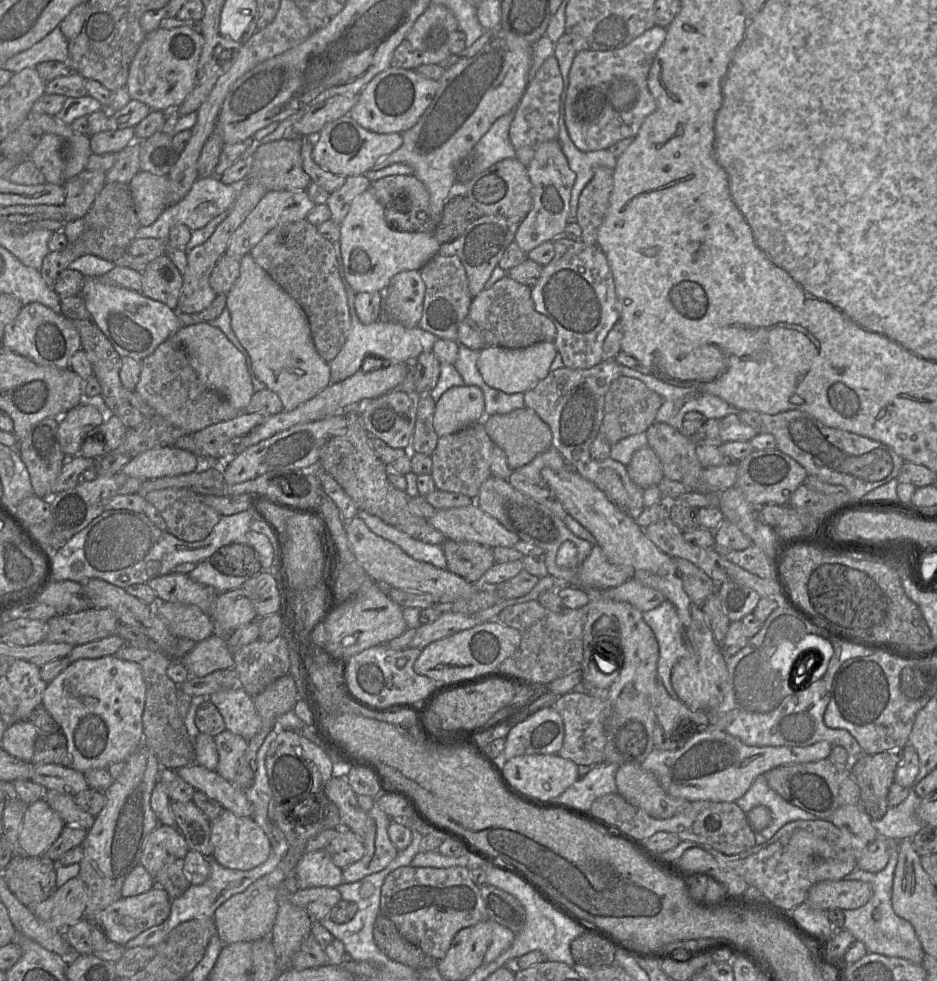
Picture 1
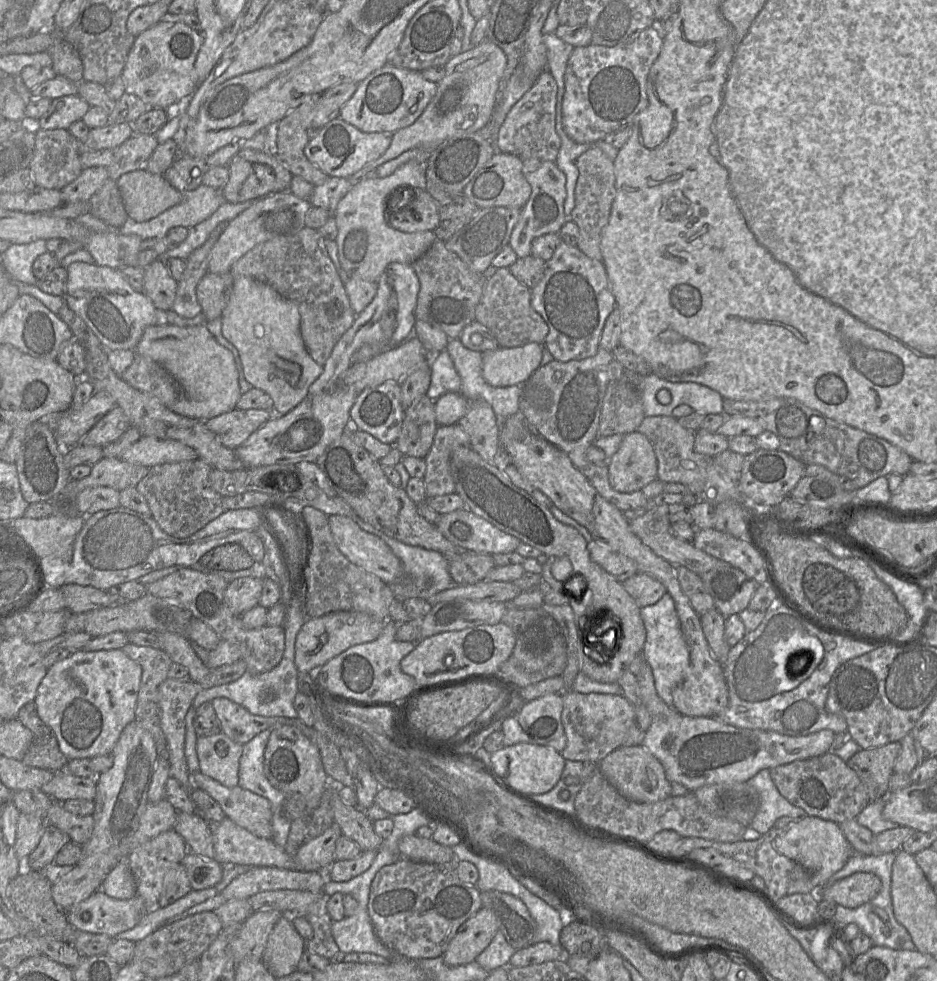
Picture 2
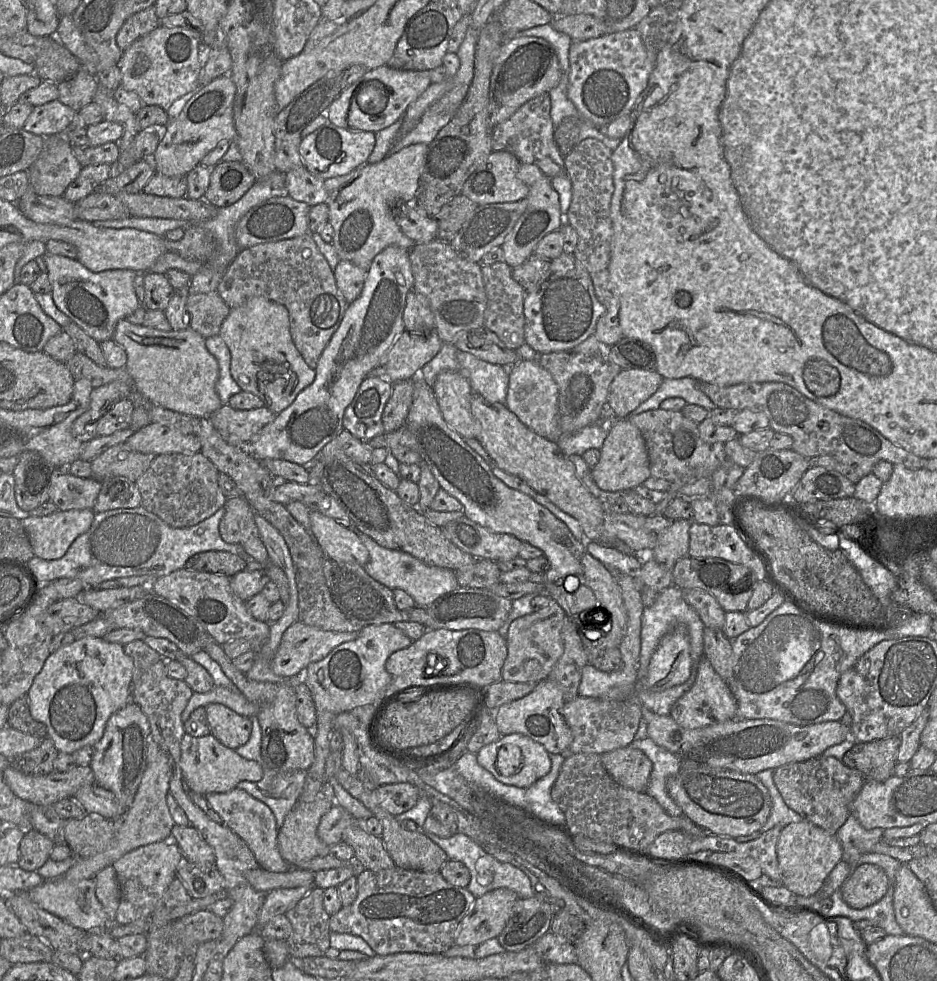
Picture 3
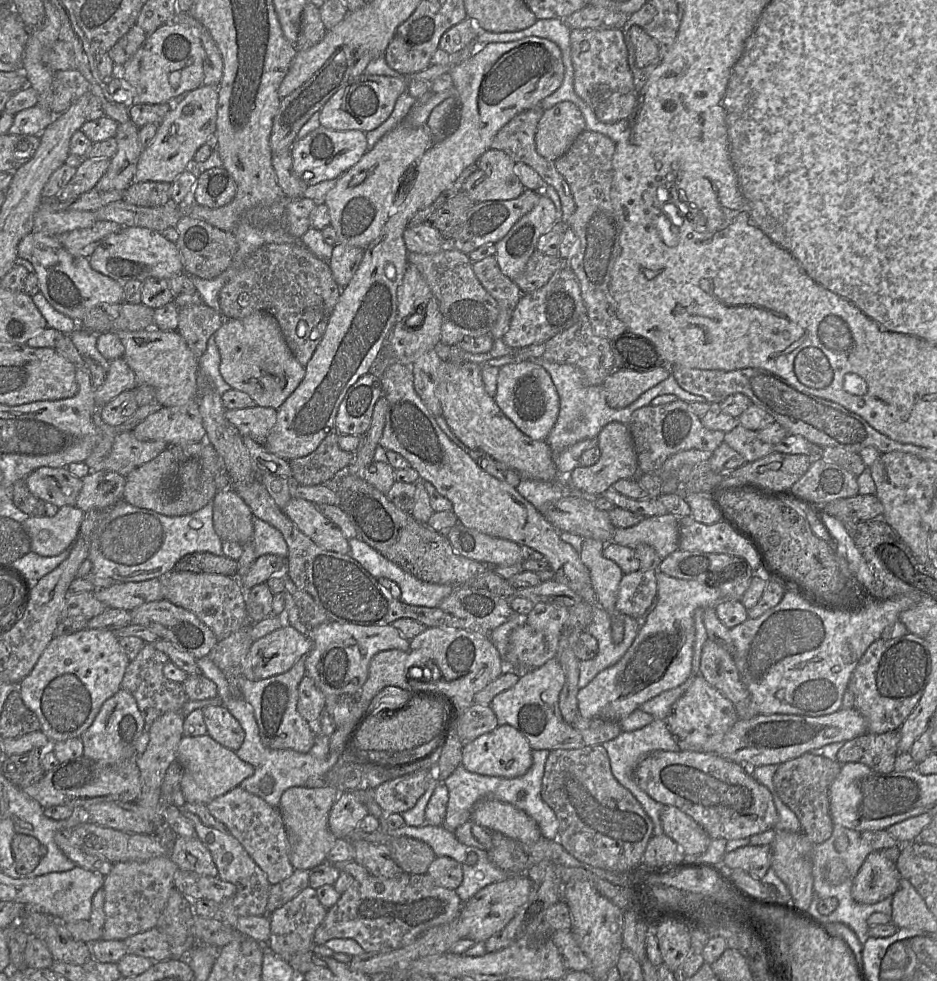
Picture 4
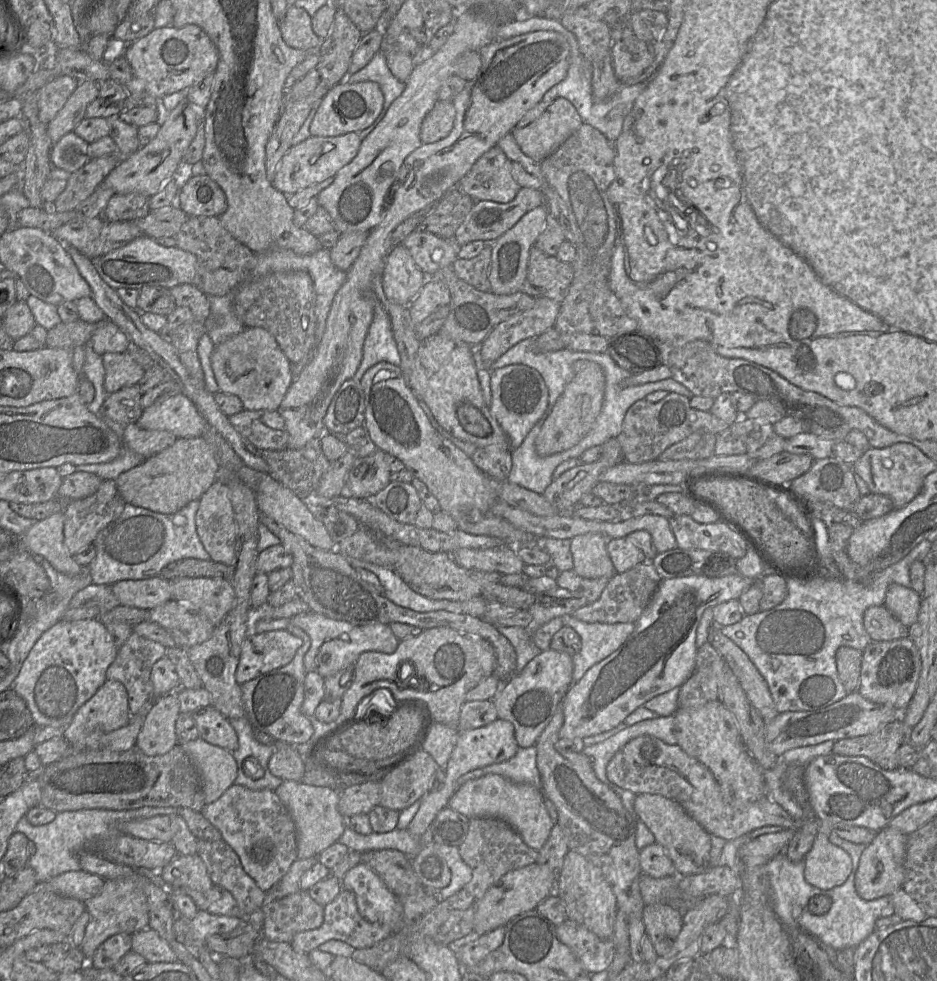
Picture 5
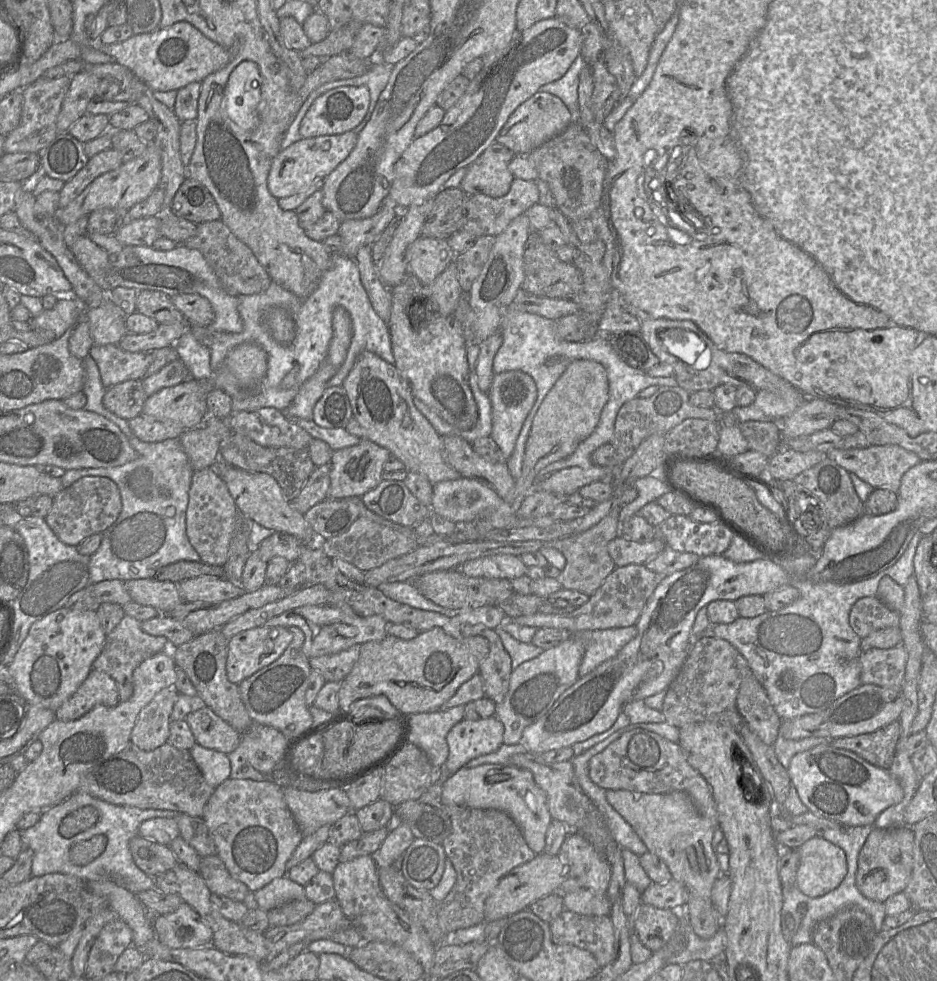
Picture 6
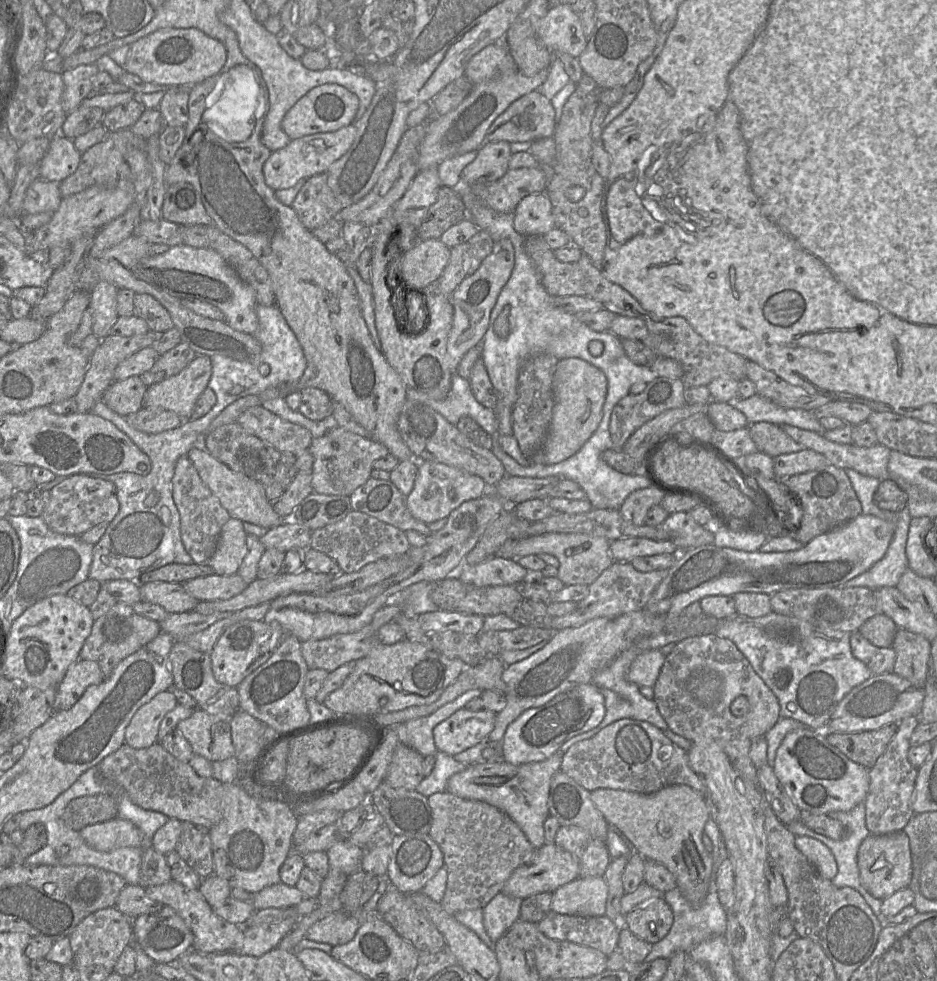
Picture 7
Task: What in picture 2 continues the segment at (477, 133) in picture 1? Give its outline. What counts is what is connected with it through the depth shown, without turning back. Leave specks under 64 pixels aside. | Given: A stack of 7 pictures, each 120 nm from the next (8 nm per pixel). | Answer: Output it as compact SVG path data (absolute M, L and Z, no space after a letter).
M483 41L468 51L450 57L444 66L445 76L437 83L435 95L417 120L391 134L391 144L386 152L347 179L355 183L408 150L419 148L432 151L448 138L473 133L486 126L494 112L506 65L505 53L490 41Z

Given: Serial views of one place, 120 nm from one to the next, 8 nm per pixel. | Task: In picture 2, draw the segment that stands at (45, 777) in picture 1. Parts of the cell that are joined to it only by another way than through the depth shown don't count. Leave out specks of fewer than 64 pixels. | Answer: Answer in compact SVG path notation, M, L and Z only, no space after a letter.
M67 770L55 772L41 789L54 801L61 803L71 799L94 800L97 793L94 778L79 777Z

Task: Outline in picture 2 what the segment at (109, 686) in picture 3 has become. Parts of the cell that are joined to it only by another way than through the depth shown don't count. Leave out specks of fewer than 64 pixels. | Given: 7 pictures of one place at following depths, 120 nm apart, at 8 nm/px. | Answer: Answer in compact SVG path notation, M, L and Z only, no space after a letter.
M81 649L47 670L33 702L69 760L112 753L123 729L135 721L141 674L141 665L121 649Z

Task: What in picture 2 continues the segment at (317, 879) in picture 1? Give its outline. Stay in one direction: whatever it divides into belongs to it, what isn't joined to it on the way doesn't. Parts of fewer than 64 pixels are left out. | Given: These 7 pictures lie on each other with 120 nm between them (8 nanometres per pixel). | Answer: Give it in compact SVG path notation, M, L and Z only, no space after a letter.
M335 822L321 835L308 839L297 851L294 858L301 872L328 871L335 861L334 852L341 829Z

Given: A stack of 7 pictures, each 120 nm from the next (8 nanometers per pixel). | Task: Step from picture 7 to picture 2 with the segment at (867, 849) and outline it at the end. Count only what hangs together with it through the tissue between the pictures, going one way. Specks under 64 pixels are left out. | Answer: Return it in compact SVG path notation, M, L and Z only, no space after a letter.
M857 872L825 885L818 890L820 891L818 898L855 909L877 896L881 888L882 882L877 875L870 872Z

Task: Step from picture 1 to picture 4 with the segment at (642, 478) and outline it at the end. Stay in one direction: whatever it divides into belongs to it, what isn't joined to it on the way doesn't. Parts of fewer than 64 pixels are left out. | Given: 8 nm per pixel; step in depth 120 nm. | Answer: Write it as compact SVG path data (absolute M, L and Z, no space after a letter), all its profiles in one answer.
M611 422L602 428L596 438L600 449L598 461L591 466L577 466L567 476L564 484L586 495L598 496L620 479L638 479L640 474L633 438L627 424Z

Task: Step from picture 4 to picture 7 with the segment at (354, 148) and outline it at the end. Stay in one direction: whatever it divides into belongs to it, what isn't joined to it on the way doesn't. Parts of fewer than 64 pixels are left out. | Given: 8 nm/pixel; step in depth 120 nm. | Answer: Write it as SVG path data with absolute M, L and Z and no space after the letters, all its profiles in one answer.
M350 124L334 132L316 133L291 140L285 147L273 151L264 163L263 175L266 184L274 191L287 189L302 179L326 172L333 162L348 151L356 135L356 125Z

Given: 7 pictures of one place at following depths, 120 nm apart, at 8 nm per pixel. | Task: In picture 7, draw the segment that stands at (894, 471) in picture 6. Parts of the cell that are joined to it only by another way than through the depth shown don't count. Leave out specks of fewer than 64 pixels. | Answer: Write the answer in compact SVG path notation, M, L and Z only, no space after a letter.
M779 425L793 440L824 455L829 463L842 469L853 469L879 480L888 478L888 461L891 450L882 445L858 447L828 441L822 434L791 425Z

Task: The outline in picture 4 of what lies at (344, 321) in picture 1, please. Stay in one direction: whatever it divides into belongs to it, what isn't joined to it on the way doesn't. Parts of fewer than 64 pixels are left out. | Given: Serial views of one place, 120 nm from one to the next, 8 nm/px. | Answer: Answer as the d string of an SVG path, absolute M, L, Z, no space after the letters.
M301 242L265 244L252 252L243 262L238 273L221 289L219 303L225 319L240 319L256 311L273 315L294 357L305 367L312 358L325 333L329 318L338 302L340 288L329 263L312 253Z

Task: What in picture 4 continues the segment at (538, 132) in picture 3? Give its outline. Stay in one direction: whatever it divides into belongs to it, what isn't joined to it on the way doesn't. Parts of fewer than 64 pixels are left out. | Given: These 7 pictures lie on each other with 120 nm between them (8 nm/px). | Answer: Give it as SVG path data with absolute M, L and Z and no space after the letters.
M537 105L516 115L498 131L490 144L490 148L505 152L515 163L525 163L533 168L546 185L552 187L557 192L561 203L559 220L569 224L575 208L570 187L565 178L556 170L554 161L545 159L536 150L535 135L544 111L540 105Z

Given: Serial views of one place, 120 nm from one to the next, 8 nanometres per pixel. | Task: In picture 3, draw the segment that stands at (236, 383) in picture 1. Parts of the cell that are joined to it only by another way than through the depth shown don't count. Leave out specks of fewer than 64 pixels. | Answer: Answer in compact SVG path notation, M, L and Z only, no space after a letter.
M122 319L115 327L113 339L126 351L124 368L131 377L133 390L151 402L195 417L209 417L223 405L215 388L218 361L206 348L206 339L196 331L189 327L164 331Z

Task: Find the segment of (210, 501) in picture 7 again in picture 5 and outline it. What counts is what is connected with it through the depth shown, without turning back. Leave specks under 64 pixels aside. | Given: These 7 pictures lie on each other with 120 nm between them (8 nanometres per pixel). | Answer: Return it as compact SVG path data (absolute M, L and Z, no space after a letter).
M215 481L199 498L196 531L214 562L231 565L235 556L237 526L227 484Z

